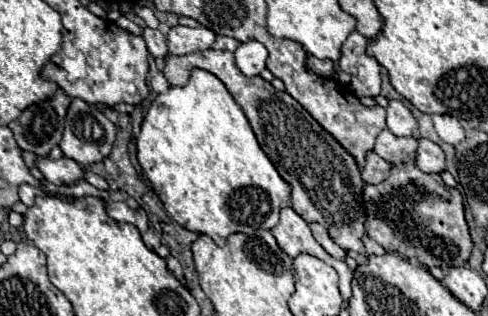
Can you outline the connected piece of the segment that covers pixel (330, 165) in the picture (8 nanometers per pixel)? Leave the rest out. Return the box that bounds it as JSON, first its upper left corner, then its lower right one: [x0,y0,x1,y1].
[162,48,366,254]

